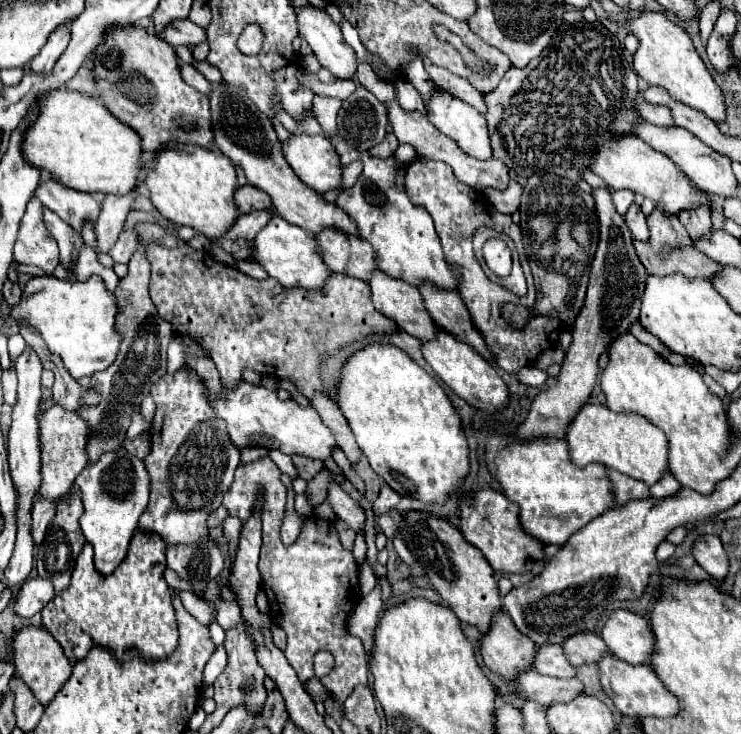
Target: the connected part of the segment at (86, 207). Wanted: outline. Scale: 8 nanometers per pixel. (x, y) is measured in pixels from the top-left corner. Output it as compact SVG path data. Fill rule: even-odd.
M54 178L40 182L38 188L34 190L34 196L46 208L56 212L76 232L82 230L82 224L84 224L86 218L92 218L92 220L98 218L100 204L90 194L74 192L74 188L68 188Z

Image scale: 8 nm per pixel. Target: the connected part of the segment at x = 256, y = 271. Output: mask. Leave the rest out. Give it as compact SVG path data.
M236 260L235 268L258 280L264 280L269 277L264 268L255 262Z

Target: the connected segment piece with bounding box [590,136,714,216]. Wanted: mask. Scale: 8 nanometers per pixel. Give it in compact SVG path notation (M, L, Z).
M636 136L606 140L604 146L598 148L598 156L594 156L594 166L590 166L590 170L604 178L612 190L628 188L634 194L642 194L644 198L654 200L666 216L678 216L680 212L694 210L698 206L708 206L710 210L714 210L714 202L708 196L702 196L666 154L654 150Z

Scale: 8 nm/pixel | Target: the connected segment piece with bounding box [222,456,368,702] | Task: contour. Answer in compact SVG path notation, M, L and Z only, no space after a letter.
M268 456L246 464L240 462L234 482L224 494L222 504L228 508L230 516L238 516L242 522L246 522L246 518L250 516L250 506L254 506L254 500L262 490L264 508L260 574L262 588L270 602L270 616L278 626L284 628L288 636L284 654L296 668L300 682L308 682L310 678L314 678L314 654L324 648L330 650L336 658L336 664L330 674L322 678L322 684L326 686L330 696L334 696L338 702L344 702L356 686L368 684L368 664L362 640L346 630L348 616L358 604L358 564L352 552L342 548L334 524L316 516L309 517L304 522L302 534L294 544L286 546L280 540L280 524L284 520L284 504L288 492L280 476L282 472Z

